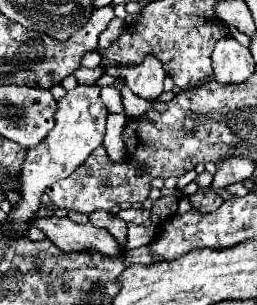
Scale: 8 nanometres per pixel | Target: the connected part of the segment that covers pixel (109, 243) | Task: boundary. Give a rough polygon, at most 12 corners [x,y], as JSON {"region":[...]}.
{"region":[[67,217],[31,223],[59,249],[123,253],[107,229]]}

